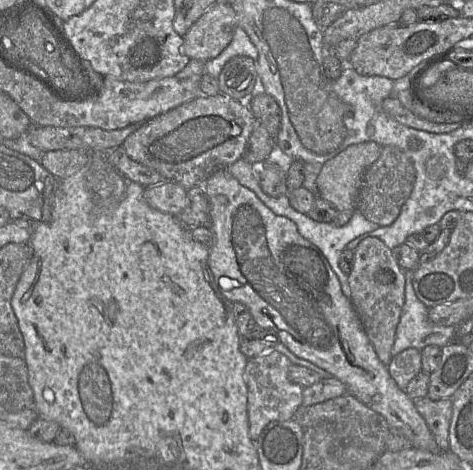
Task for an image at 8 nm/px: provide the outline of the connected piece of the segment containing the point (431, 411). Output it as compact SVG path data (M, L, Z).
M428 396L413 399L441 451L449 449L449 428L453 413L451 398L432 400Z

